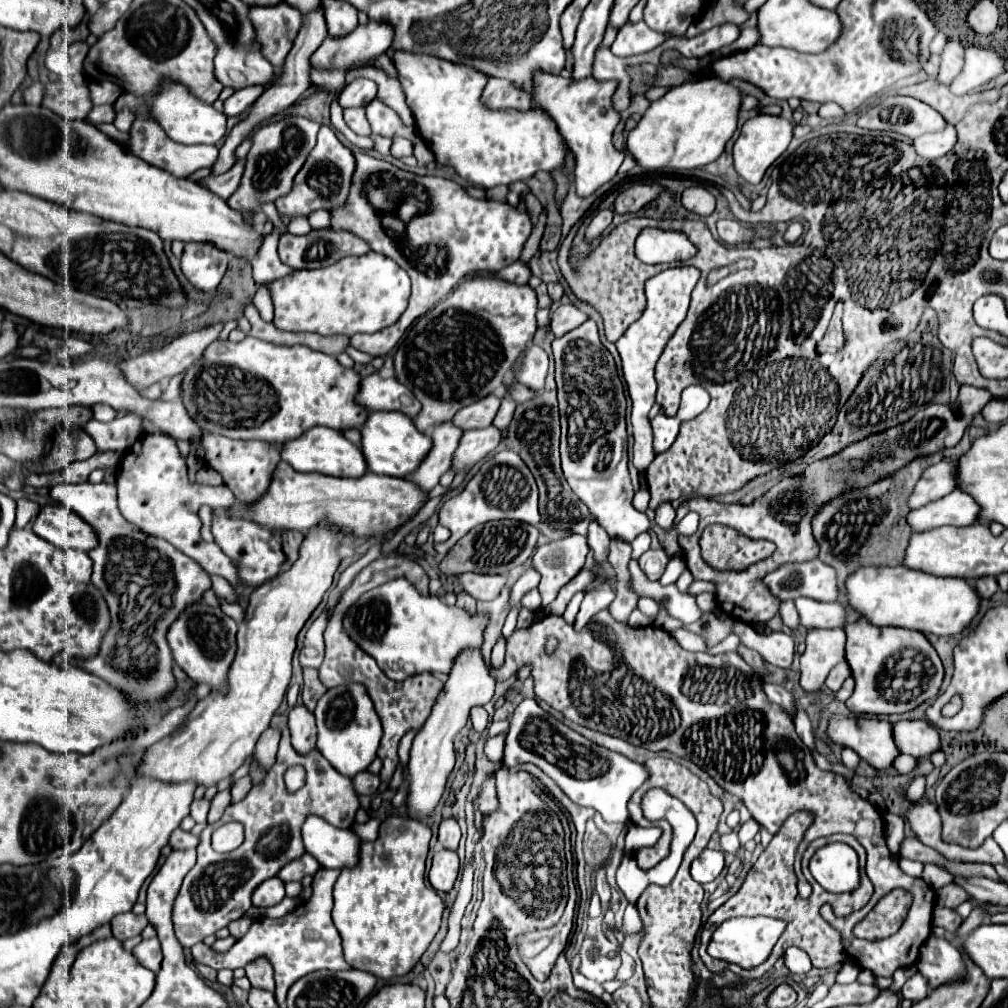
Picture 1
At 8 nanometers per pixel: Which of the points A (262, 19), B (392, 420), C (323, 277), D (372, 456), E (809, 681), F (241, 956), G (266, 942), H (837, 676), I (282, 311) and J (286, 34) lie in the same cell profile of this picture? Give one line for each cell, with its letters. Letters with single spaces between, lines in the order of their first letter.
A J
B D
C I
E
F G
H

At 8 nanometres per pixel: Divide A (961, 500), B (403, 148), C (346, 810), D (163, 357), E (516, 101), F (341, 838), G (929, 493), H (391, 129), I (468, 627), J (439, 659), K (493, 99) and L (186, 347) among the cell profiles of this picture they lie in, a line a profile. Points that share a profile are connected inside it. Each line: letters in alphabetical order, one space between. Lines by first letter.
A
B
C
D L
E K
F
G
H
I J

